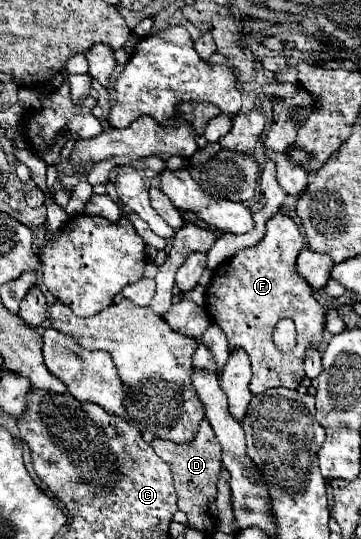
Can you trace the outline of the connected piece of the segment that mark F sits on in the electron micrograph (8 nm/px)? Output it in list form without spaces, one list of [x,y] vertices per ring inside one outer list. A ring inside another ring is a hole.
[[[274,213],[266,221],[266,235],[254,247],[240,249],[234,257],[224,261],[216,271],[206,291],[206,309],[212,321],[222,327],[228,337],[230,349],[242,347],[252,363],[250,391],[264,393],[270,387],[294,389],[304,377],[304,351],[310,343],[322,341],[326,313],[316,301],[314,291],[296,273],[296,257],[304,247],[304,237],[288,215]],[[290,317],[296,323],[296,347],[290,353],[282,353],[272,343],[272,331],[276,323]]]

